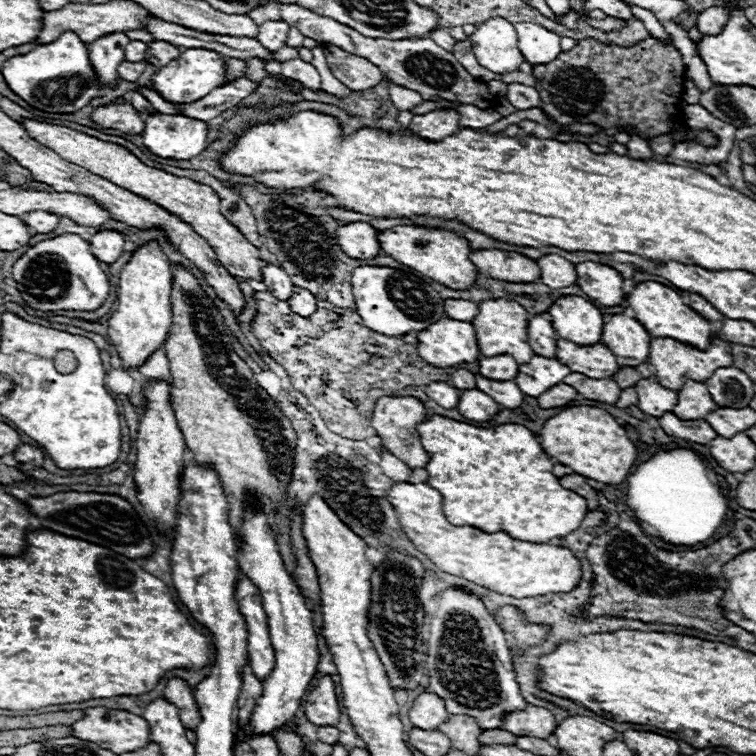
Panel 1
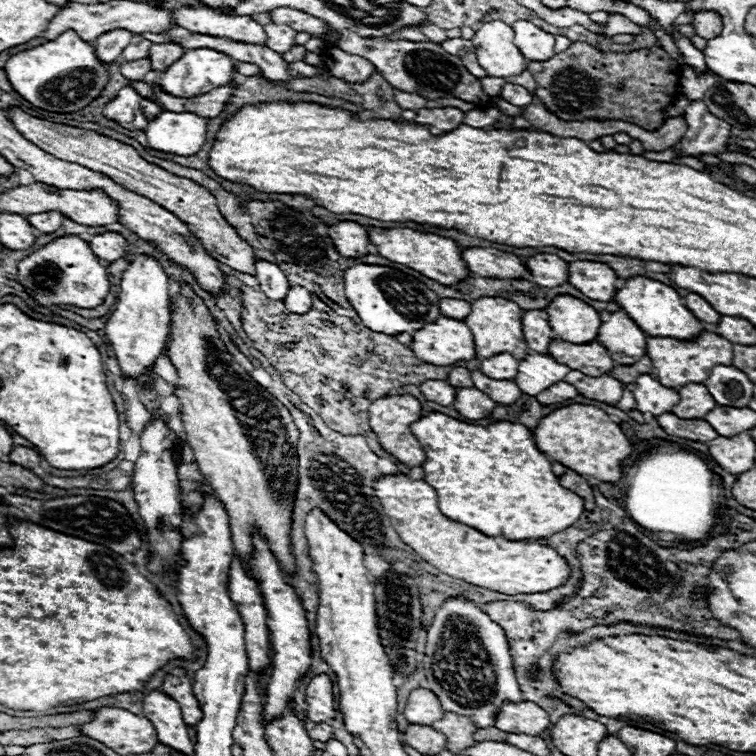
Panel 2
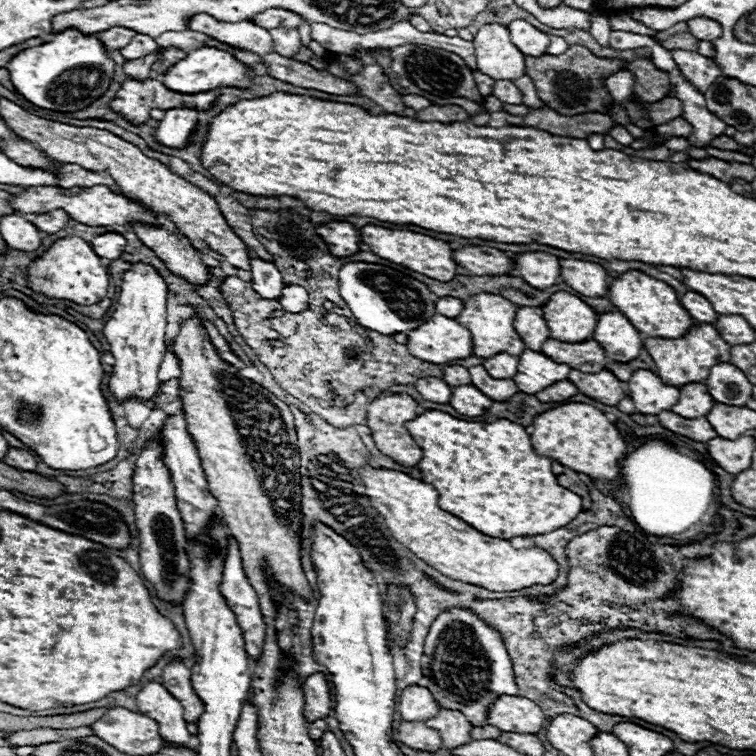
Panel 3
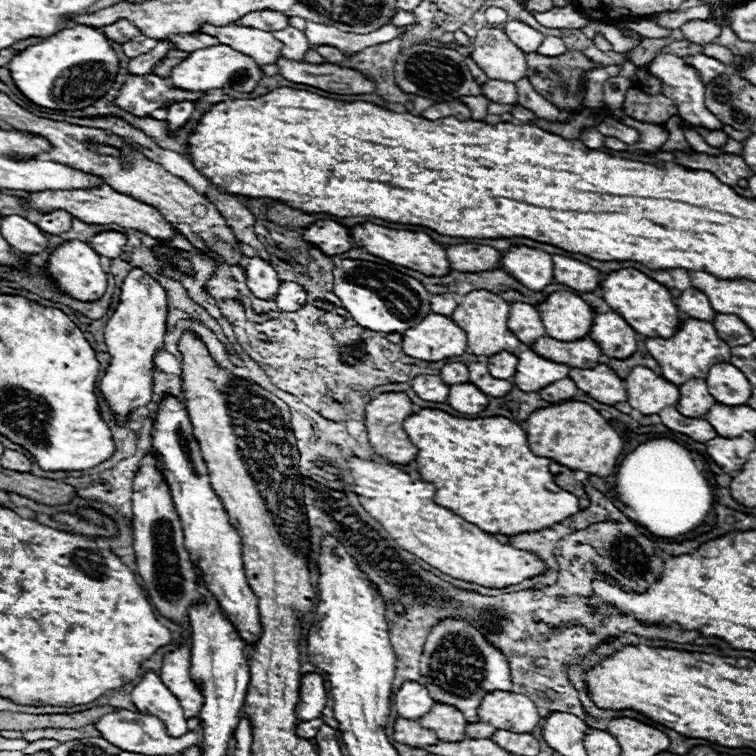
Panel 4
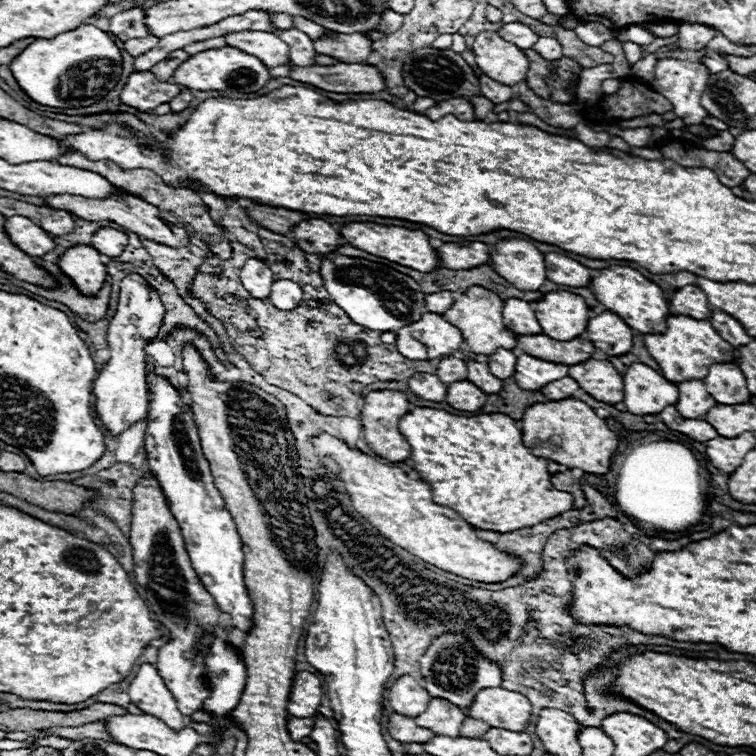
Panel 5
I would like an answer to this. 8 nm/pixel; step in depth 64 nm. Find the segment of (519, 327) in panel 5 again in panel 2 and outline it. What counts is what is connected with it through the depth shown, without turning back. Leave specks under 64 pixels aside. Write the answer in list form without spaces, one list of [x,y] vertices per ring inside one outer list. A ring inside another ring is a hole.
[[[540,310],[526,312],[522,324],[524,324],[524,336],[528,348],[538,354],[548,354],[548,344],[552,342],[554,334],[552,328],[548,326],[548,320],[542,318],[542,312]]]

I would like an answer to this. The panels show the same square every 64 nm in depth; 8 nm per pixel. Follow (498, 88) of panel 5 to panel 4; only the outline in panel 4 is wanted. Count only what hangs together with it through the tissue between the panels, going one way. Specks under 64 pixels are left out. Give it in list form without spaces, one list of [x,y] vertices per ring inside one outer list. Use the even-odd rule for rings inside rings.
[[[490,80],[482,94],[488,98],[488,100],[494,100],[494,102],[500,102],[500,104],[516,104],[518,102],[518,92],[516,92],[516,86],[514,84],[506,84],[502,80]]]

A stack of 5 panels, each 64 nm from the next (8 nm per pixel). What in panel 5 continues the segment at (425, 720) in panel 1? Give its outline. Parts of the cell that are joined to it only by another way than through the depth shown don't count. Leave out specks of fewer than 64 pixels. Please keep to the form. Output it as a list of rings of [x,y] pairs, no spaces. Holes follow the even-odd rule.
[[[402,676],[388,690],[388,702],[396,714],[414,718],[418,716],[418,712],[426,710],[426,704],[430,702],[430,694],[412,676]]]

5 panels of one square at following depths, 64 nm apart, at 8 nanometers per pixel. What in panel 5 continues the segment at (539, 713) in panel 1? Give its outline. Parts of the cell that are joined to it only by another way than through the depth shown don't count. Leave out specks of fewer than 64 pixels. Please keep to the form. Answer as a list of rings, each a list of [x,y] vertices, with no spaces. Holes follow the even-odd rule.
[[[486,688],[478,692],[470,708],[470,716],[486,724],[494,724],[494,728],[510,728],[514,732],[522,732],[532,720],[532,706],[530,700],[518,692]]]

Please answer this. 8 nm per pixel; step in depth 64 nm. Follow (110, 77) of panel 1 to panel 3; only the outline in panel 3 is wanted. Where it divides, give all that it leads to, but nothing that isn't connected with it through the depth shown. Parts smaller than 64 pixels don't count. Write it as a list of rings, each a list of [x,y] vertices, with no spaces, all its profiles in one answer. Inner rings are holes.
[[[110,28],[106,32],[98,34],[98,40],[102,40],[102,44],[106,44],[106,50],[120,50],[126,44],[130,44],[130,40],[136,36],[136,32],[128,30],[128,28]]]

